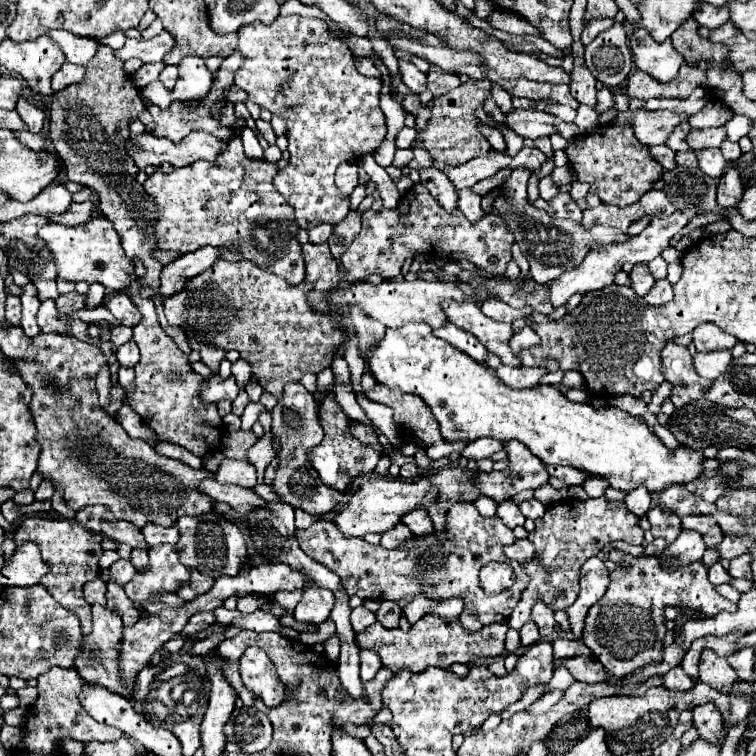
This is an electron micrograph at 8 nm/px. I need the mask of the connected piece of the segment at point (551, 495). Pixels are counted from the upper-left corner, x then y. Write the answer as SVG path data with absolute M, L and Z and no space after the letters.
M545 484L543 488L534 491L534 497L541 500L541 504L549 506L549 504L555 504L555 502L561 502L567 498L567 488L563 490L555 490L551 484Z

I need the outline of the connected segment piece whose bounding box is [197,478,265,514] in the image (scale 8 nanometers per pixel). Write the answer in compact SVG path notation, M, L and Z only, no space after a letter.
M215 478L201 480L199 486L197 486L197 490L201 494L207 494L211 500L227 502L239 514L247 514L255 506L263 506L265 504L253 490L237 486L237 484L219 484Z

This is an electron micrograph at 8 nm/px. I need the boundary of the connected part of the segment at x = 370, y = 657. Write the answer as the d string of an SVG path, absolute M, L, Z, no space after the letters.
M361 652L361 682L371 682L381 666L383 664L375 652Z

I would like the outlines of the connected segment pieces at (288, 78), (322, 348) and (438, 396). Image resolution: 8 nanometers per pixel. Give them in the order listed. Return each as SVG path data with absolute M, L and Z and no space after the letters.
M279 16L273 24L253 22L243 26L239 32L237 50L243 54L243 66L235 72L235 84L249 94L249 100L267 108L273 114L283 114L287 118L287 138L289 138L289 164L277 172L273 184L285 196L285 200L295 208L295 220L299 228L313 228L321 222L337 224L349 212L349 196L341 196L335 186L335 170L341 162L357 160L367 152L381 146L387 134L385 114L379 108L381 80L367 78L357 72L353 64L353 52L345 42L329 34L323 20L303 18L303 16Z
M217 260L209 270L201 272L197 278L187 280L183 292L177 292L175 296L163 298L163 308L165 308L165 318L167 318L167 322L169 322L171 326L181 328L181 330L185 332L185 336L187 336L189 342L197 340L197 344L203 344L203 346L217 346L217 348L223 348L223 350L237 350L237 352L241 354L241 358L243 358L245 362L249 362L249 366L251 366L251 370L253 370L253 376L259 380L261 388L263 388L265 392L271 392L277 400L281 400L281 398L283 398L283 388L285 388L285 384L297 382L297 380L303 376L303 372L313 372L313 374L317 374L317 372L329 368L331 362L333 362L333 354L337 352L339 344L343 344L343 340L345 340L345 336L343 336L343 324L341 324L339 320L333 320L333 318L329 318L329 316L321 316L319 312L315 312L315 310L307 304L307 292L309 292L309 290L311 290L311 284L309 284L309 282L301 282L299 286L291 286L291 284L287 284L283 278L279 278L279 276L275 276L275 274L267 274L267 272L263 272L257 264L251 264L251 262L247 262L247 260L241 260L241 262Z
M409 322L401 328L387 328L383 340L371 346L371 352L367 356L367 366L379 384L391 390L399 388L401 392L421 396L423 402L431 408L433 416L437 418L441 426L441 434L447 442L457 442L457 440L473 442L483 436L501 442L519 440L543 464L563 464L563 466L579 468L591 476L605 478L607 482L611 482L613 488L623 492L631 492L637 486L645 486L649 492L661 492L673 484L687 484L703 472L701 466L703 452L695 452L685 446L681 446L675 452L667 450L663 442L649 432L641 416L631 416L615 406L593 410L591 404L575 404L567 400L555 386L513 390L501 384L491 368L477 364L467 354L455 350L455 346L451 346L449 342L431 336L431 326L427 324Z

